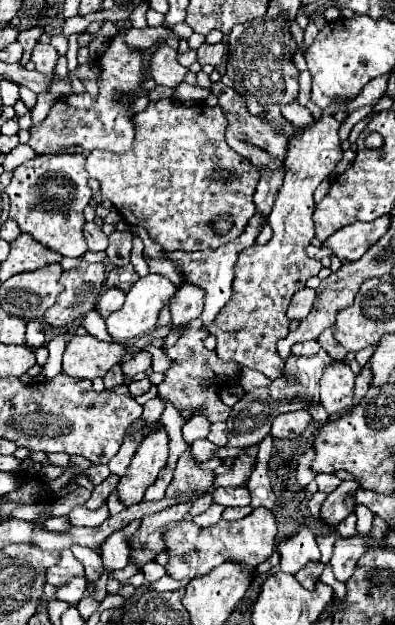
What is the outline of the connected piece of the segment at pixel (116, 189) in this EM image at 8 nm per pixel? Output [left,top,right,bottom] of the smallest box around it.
[86,99,260,251]

